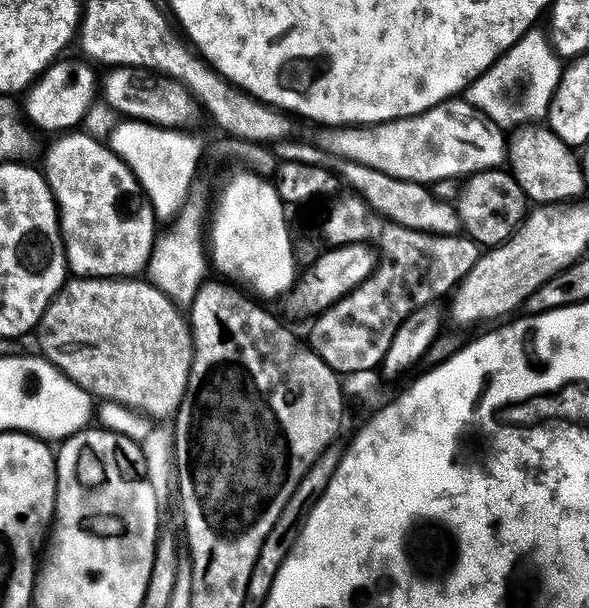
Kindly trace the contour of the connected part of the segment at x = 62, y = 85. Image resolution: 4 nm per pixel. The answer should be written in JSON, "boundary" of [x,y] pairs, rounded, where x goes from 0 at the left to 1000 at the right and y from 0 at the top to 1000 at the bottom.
{"boundary":[[[98,99],[83,109],[59,138],[48,148],[39,166],[39,186],[51,207],[65,214],[78,212],[88,222],[104,222],[112,215],[124,215],[131,206],[151,186],[151,178],[158,173],[158,158],[168,153],[168,120],[156,105],[138,100]]]}

